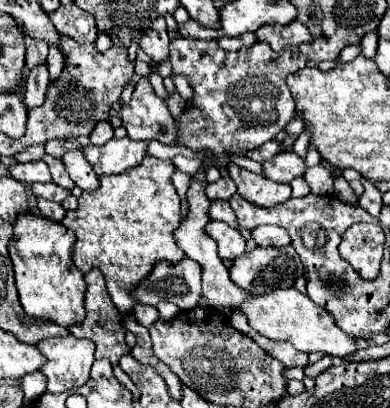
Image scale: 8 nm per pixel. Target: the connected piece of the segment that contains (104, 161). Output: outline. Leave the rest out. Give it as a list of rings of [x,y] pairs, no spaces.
[[[129,138],[123,140],[109,140],[103,146],[85,146],[81,148],[89,164],[93,166],[97,176],[103,174],[121,174],[133,166],[137,166],[145,154],[147,154],[147,140],[145,142],[133,142]]]

